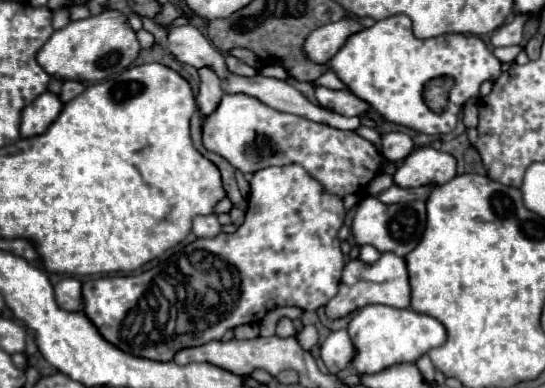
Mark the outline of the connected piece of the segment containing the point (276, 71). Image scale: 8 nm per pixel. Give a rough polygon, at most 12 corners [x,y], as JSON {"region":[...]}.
{"region":[[264,66],[260,74],[288,80],[290,74],[284,66]]}

